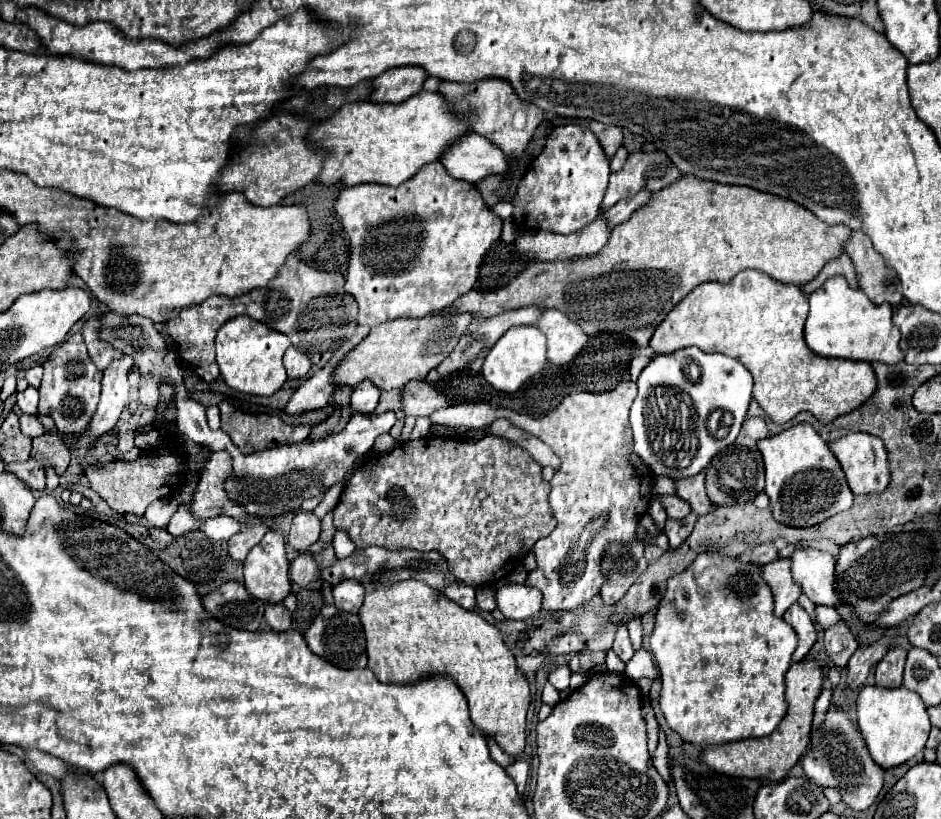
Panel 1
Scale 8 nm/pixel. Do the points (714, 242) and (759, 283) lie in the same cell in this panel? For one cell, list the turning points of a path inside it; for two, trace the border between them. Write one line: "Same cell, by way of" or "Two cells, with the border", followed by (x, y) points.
Two cells, with the border (670, 310), (700, 284), (713, 281), (721, 283), (730, 282), (736, 274), (747, 269), (759, 270), (776, 282), (793, 284), (802, 289)

